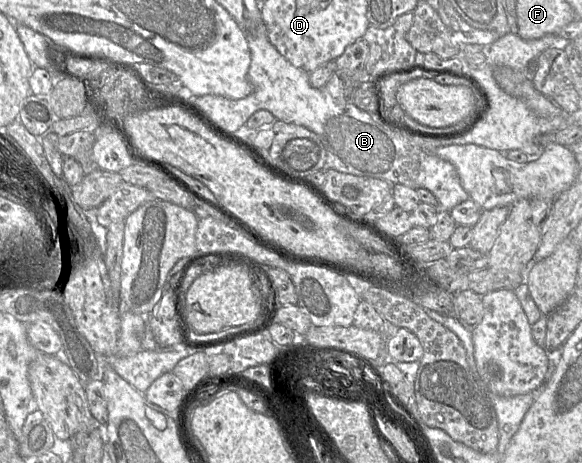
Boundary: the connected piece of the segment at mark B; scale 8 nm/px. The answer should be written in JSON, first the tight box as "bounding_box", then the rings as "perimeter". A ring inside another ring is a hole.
{"bounding_box":[189,20,470,212],"perimeter":[[[263,20],[256,30],[244,32],[251,52],[248,80],[253,91],[247,97],[236,100],[218,95],[189,95],[189,102],[203,115],[224,130],[235,133],[253,113],[266,109],[277,120],[302,125],[320,137],[326,150],[325,170],[383,179],[392,185],[403,184],[415,190],[427,189],[437,198],[438,211],[450,212],[470,198],[452,163],[425,152],[412,143],[412,136],[380,123],[374,114],[359,109],[353,102],[337,103],[325,87],[312,87],[309,73],[293,66],[270,43]]]}

